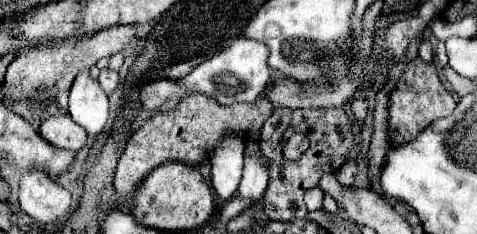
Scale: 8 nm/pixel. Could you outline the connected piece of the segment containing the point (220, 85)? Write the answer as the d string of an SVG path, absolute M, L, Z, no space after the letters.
M236 38L226 50L218 52L216 56L204 60L196 68L192 68L182 78L156 78L142 86L140 90L140 108L148 114L160 110L160 104L168 100L180 102L184 96L192 92L206 94L220 104L236 104L236 102L254 102L266 90L270 82L270 66L268 66L268 46L258 40L250 38Z

